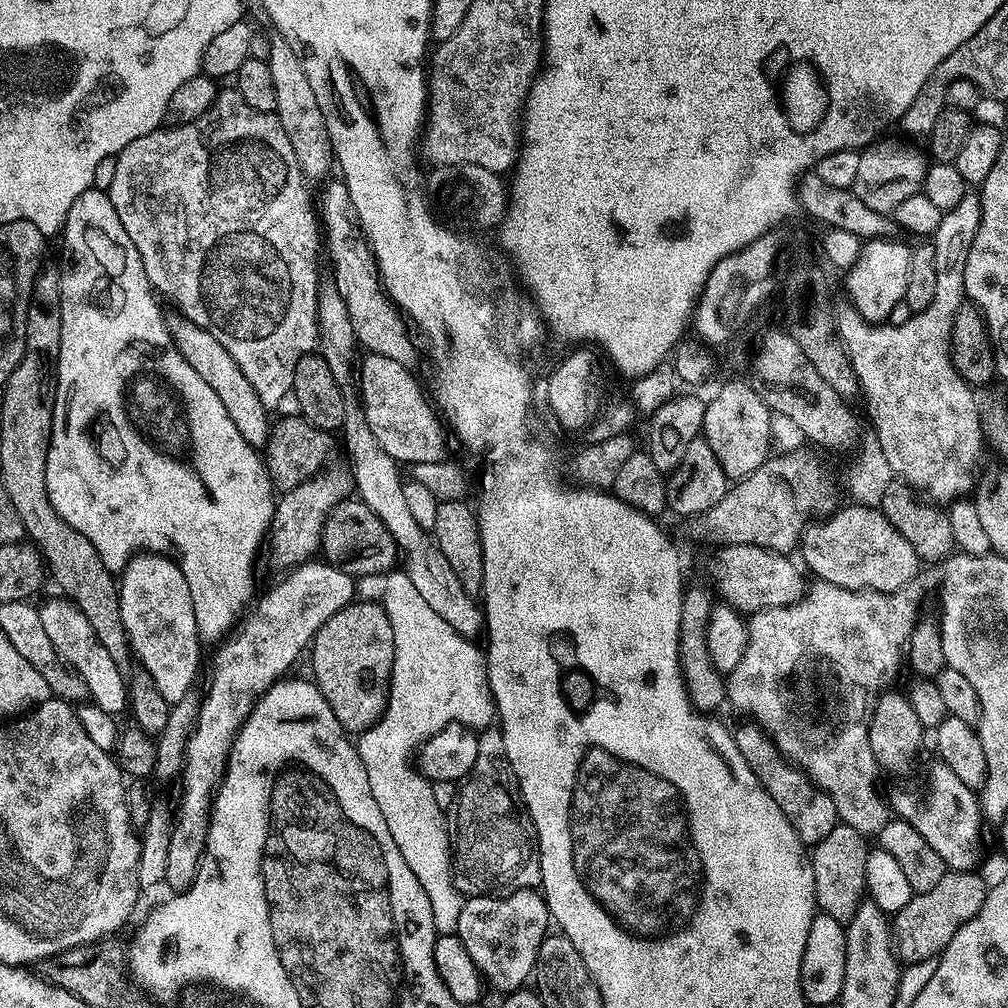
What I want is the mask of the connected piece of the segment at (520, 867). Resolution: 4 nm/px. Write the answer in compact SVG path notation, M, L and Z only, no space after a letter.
M492 726L479 733L478 754L472 772L459 785L454 813L454 843L452 845L452 885L460 895L469 898L474 896L491 897L493 894L509 894L524 889L539 889L540 883L540 850L536 843L536 827L528 817L520 794L516 775L506 758L506 742L499 727Z

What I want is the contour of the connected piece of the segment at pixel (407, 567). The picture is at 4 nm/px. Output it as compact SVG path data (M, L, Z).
M356 404L349 405L344 415L343 426L340 431L344 436L344 446L352 462L352 472L356 484L355 492L363 503L378 515L379 521L390 531L394 538L396 549L400 553L402 570L416 587L418 594L425 599L425 603L432 607L434 613L442 615L446 622L453 626L464 639L475 639L476 634L483 629L484 616L481 605L462 589L458 576L446 561L446 556L435 544L431 533L418 525L409 506L403 497L404 478L400 476L399 463L390 458L382 444L375 438L365 420L363 409Z

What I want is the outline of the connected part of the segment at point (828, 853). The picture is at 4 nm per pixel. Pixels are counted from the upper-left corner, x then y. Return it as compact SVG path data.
M836 823L834 830L822 838L810 852L816 907L821 913L841 922L854 918L861 900L866 896L866 858L870 851L865 833L849 824Z

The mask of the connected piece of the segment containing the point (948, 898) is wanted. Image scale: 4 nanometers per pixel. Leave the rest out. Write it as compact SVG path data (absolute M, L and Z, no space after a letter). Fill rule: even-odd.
M972 870L947 871L938 885L934 886L934 890L915 893L910 902L895 913L892 925L896 931L896 948L899 953L908 952L908 964L939 957L961 926L981 910L989 889L987 882L985 884L983 878L976 874Z

